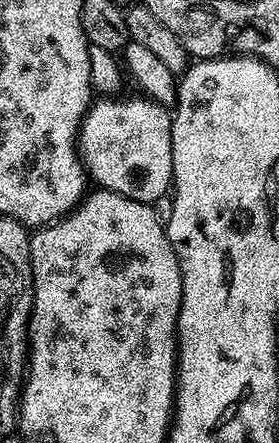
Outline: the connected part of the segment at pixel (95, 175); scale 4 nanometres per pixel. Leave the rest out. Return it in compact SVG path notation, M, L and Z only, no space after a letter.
M102 96L91 105L90 109L86 111L82 126L78 129L78 157L82 160L82 165L85 166L89 181L95 187L111 190L120 196L128 196L132 200L140 200L141 202L148 202L151 204L157 203L157 198L162 198L171 193L172 183L174 180L174 161L172 160L172 132L170 131L170 124L172 121L172 114L167 107L156 104L151 98L145 96L137 96L138 98L122 98L123 96Z

